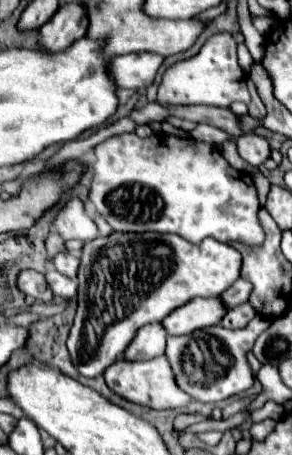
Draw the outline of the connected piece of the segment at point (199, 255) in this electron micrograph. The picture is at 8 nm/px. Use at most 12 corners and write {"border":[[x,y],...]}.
{"border":[[214,238],[88,242],[66,342],[86,378],[142,326],[240,278]]}

